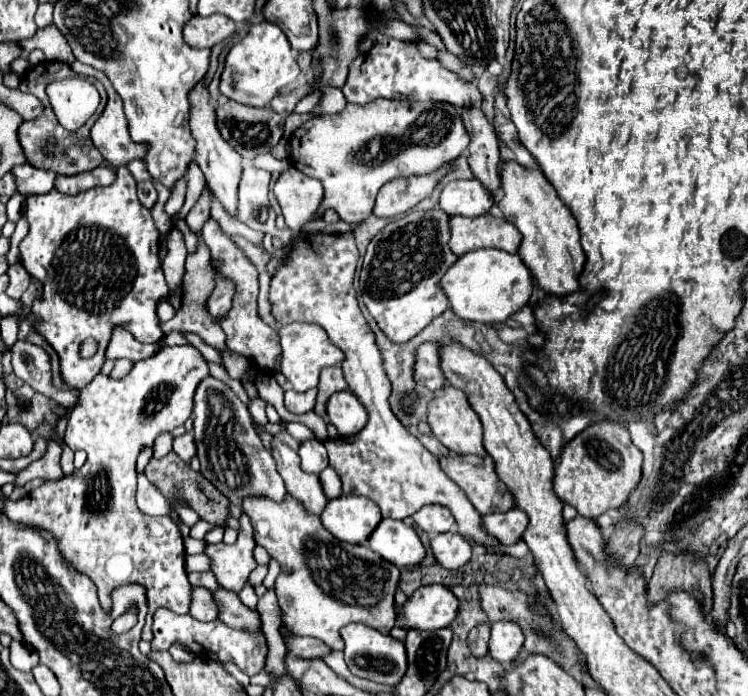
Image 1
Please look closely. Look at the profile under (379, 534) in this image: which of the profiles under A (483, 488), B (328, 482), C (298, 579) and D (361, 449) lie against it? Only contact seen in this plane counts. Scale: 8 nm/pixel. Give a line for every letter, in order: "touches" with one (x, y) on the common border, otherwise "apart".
A: apart
B: apart
C: touches (382, 557)
D: touches (393, 518)

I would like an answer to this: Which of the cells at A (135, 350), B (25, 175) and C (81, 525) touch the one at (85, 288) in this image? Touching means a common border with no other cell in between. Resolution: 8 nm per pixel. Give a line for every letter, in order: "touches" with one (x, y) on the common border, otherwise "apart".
A: touches (132, 336)
B: touches (40, 193)
C: touches (89, 382)

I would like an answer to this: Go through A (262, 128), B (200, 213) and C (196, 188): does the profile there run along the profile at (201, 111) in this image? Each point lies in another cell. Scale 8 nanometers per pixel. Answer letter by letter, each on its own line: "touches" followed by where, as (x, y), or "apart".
A: touches (224, 138)
B: touches (210, 190)
C: touches (200, 170)

